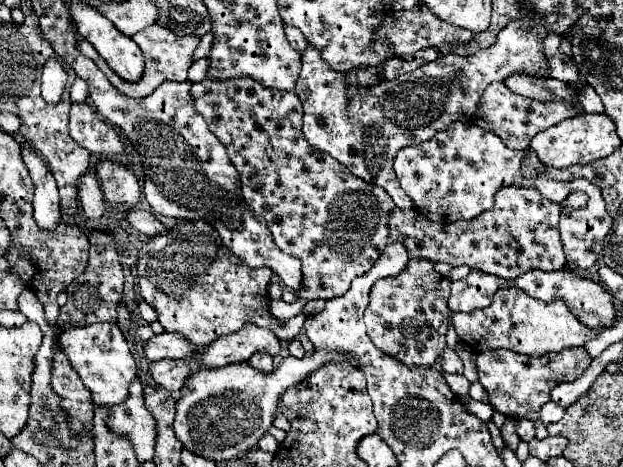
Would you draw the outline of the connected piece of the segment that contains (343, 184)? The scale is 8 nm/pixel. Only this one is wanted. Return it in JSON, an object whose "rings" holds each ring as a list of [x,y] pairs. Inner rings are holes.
{"rings":[[[242,76],[218,82],[216,78],[204,78],[192,86],[192,96],[196,100],[196,110],[200,110],[210,130],[220,138],[220,142],[224,142],[232,164],[238,166],[244,200],[256,214],[264,214],[276,246],[280,246],[282,252],[302,260],[302,284],[298,288],[298,298],[332,300],[342,296],[350,288],[352,280],[366,274],[380,258],[380,252],[384,252],[384,248],[396,240],[406,246],[408,258],[446,262],[454,268],[466,264],[474,270],[482,270],[506,280],[512,280],[528,270],[554,272],[566,266],[558,236],[560,204],[542,198],[538,190],[520,186],[498,190],[496,206],[490,212],[484,212],[472,220],[444,226],[424,218],[424,214],[418,214],[416,210],[400,210],[380,186],[352,176],[332,156],[312,150],[300,130],[302,106],[294,92],[266,88],[260,86],[260,82]]]}

